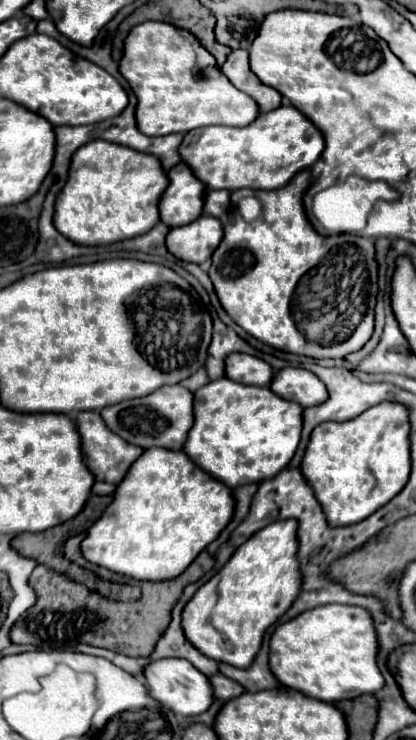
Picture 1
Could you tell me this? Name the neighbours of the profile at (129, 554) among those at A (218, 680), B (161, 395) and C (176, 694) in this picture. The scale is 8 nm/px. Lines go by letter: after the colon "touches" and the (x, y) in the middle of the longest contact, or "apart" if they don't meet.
A: apart
B: touches (164, 448)
C: apart

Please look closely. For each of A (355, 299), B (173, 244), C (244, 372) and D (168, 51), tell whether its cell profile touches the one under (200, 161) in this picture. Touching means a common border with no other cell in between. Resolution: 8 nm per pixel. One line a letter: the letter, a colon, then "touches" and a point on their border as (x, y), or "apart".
A: touches (286, 184)
B: apart
C: apart
D: touches (224, 125)

